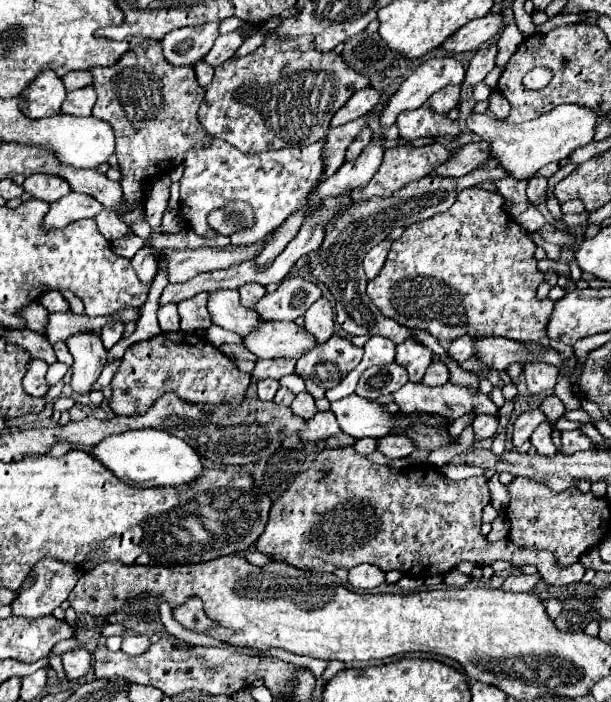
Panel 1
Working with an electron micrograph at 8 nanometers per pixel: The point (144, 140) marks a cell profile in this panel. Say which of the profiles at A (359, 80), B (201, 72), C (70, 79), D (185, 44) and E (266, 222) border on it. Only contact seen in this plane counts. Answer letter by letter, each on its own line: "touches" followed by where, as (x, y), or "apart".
A: touches (199, 119)
B: touches (195, 78)
C: touches (91, 76)
D: touches (167, 60)
E: touches (197, 147)

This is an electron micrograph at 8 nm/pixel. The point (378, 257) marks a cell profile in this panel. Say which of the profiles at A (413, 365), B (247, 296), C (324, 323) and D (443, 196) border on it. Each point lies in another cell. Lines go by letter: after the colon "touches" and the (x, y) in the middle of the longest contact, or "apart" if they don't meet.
A: apart
B: apart
C: apart
D: touches (365, 255)

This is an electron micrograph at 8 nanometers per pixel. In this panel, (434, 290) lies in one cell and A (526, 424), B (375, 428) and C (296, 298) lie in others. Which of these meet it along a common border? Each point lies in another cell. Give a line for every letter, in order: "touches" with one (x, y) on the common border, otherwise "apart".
A: apart
B: apart
C: apart

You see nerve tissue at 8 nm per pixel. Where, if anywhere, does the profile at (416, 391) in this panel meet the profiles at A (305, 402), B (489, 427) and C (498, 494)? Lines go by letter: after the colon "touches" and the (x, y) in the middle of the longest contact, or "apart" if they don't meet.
A: apart
B: touches (487, 414)
C: apart

